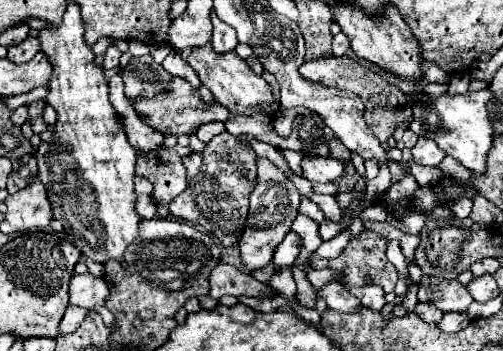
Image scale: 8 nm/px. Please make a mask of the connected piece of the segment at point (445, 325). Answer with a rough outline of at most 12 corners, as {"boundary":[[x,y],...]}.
{"boundary":[[445,313],[439,329],[457,333],[471,319],[467,313]]}

